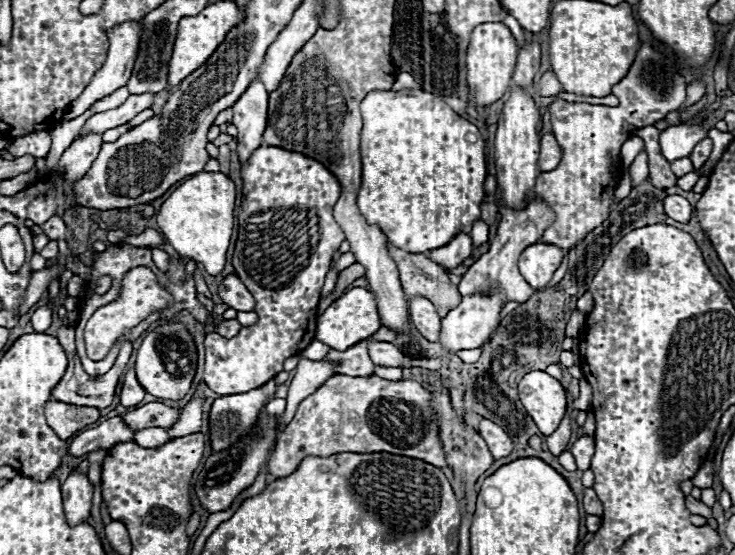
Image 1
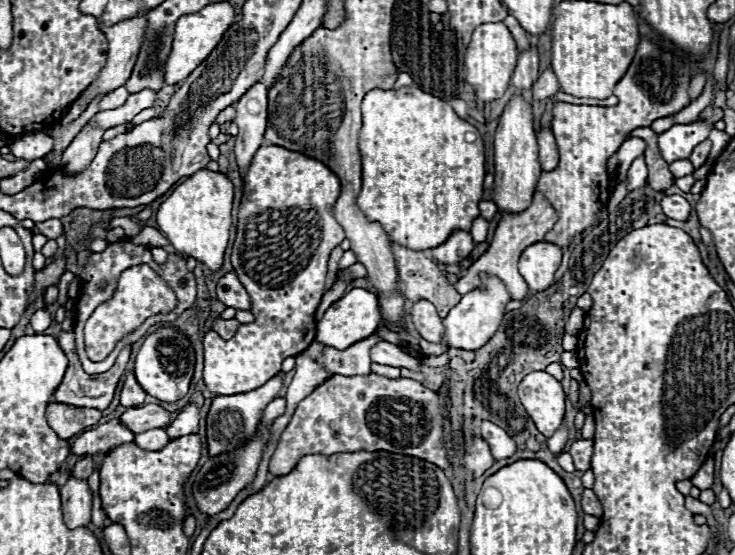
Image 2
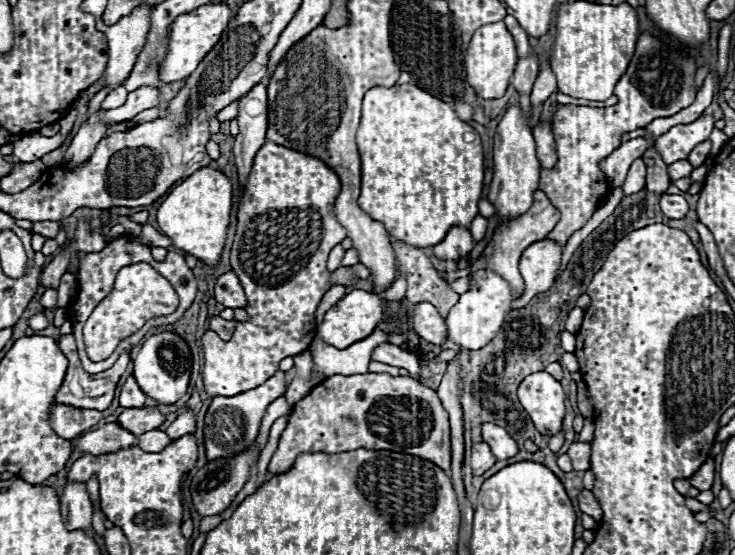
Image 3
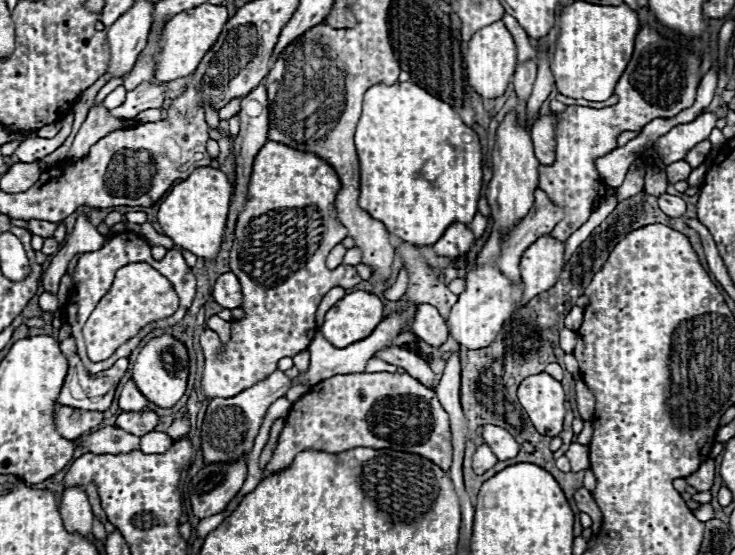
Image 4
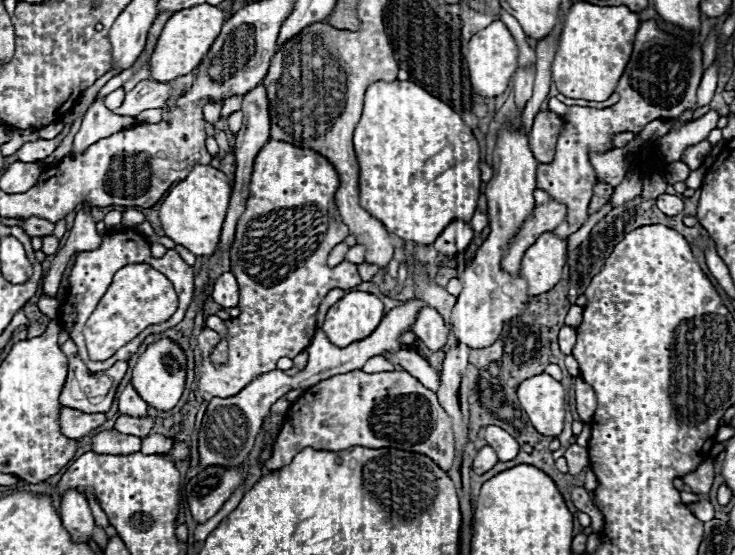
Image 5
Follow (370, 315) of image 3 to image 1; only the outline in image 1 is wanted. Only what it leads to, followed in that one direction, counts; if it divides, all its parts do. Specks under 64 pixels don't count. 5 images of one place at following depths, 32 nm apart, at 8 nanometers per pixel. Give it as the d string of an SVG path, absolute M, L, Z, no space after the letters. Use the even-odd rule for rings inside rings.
M352 288L348 290L344 296L340 296L338 300L334 300L326 312L318 318L318 328L316 328L316 338L320 342L324 342L326 346L334 348L334 350L346 350L366 338L370 338L372 334L378 332L380 328L380 316L376 310L376 300L374 294L368 292L366 288Z

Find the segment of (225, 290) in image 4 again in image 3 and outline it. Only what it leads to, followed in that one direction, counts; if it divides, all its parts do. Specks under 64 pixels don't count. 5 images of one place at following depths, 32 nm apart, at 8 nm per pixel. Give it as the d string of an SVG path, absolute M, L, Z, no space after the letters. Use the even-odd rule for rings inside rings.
M226 272L216 280L214 286L214 298L224 306L224 308L244 308L246 306L246 296L244 290L236 278L234 272Z

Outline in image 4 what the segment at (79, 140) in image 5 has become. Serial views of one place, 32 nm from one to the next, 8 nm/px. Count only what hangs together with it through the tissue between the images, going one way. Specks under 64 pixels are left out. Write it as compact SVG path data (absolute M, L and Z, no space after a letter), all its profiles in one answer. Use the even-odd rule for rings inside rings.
M102 104L92 106L92 108L88 110L88 116L86 116L86 120L82 122L82 128L80 128L80 132L76 134L74 144L72 144L72 148L70 148L70 152L68 152L66 158L78 160L80 156L86 156L88 150L90 150L90 146L96 144L96 140L108 136L108 132L120 130L122 124L124 124L126 128L130 128L130 126L134 124L134 120L130 120L130 118L122 118L122 120L120 120L120 118L114 118L114 116L108 114L108 110L106 110Z

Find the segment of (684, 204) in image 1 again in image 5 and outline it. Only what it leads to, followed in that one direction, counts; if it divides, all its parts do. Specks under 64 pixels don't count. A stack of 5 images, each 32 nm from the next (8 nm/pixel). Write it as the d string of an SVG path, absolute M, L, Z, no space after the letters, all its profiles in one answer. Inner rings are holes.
M660 194L656 198L656 206L666 214L666 216L676 216L684 210L684 200L680 196L672 196L672 194Z

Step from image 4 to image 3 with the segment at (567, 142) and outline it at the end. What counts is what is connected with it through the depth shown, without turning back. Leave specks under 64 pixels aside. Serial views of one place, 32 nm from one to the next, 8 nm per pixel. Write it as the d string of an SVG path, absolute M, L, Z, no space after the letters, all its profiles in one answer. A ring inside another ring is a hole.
M642 32L636 42L634 58L630 60L626 74L616 84L614 94L618 96L618 104L610 108L564 104L560 110L554 110L558 162L554 168L540 168L540 190L546 192L550 202L562 212L560 222L548 234L550 240L556 240L564 246L568 238L590 220L596 208L604 204L610 186L598 162L620 146L620 136L624 132L644 128L654 118L674 116L694 102L696 70L696 56L684 50L682 44L654 36L650 32Z

